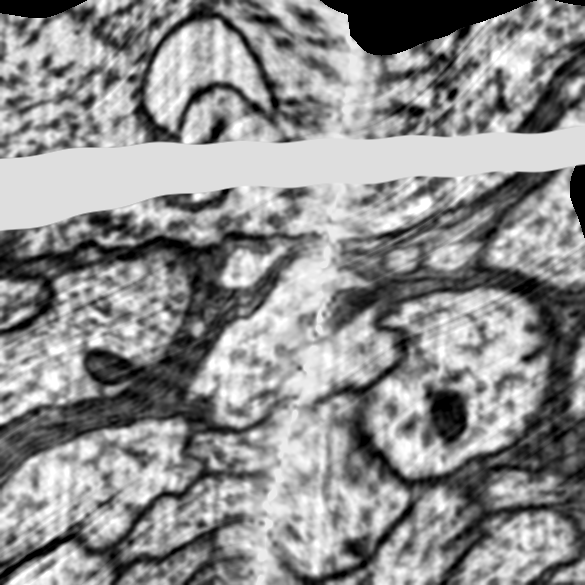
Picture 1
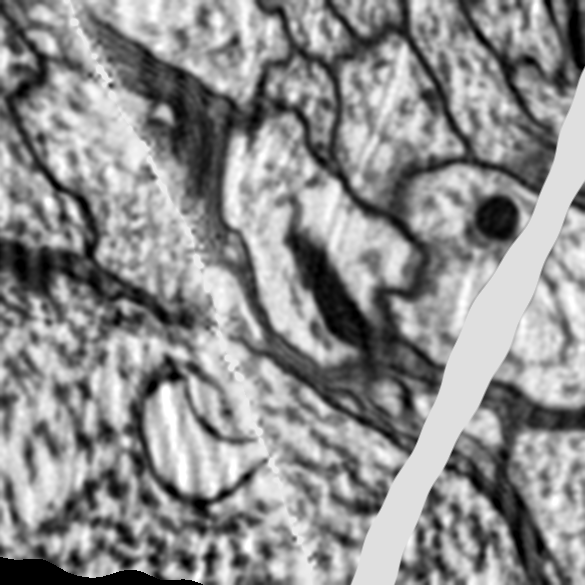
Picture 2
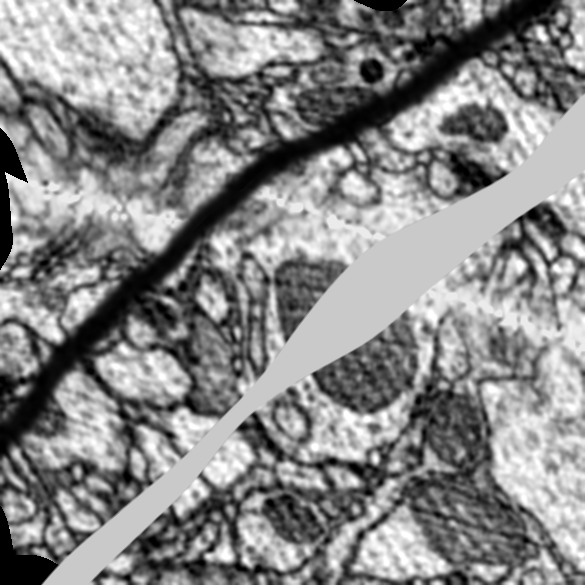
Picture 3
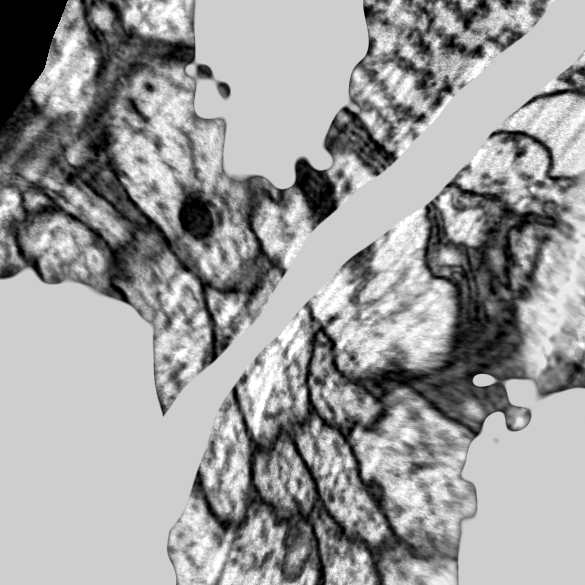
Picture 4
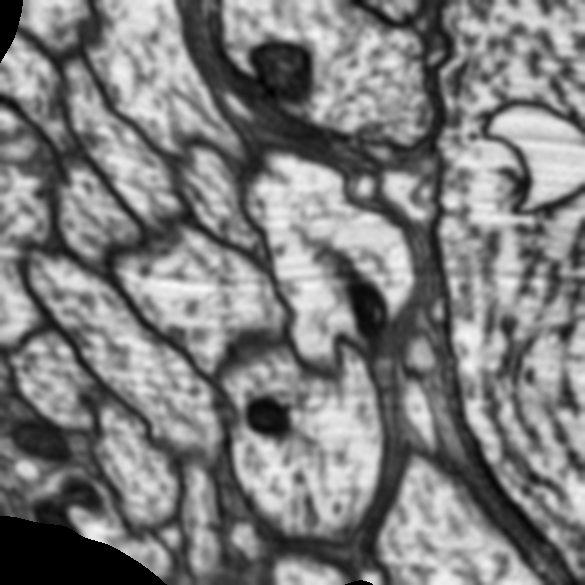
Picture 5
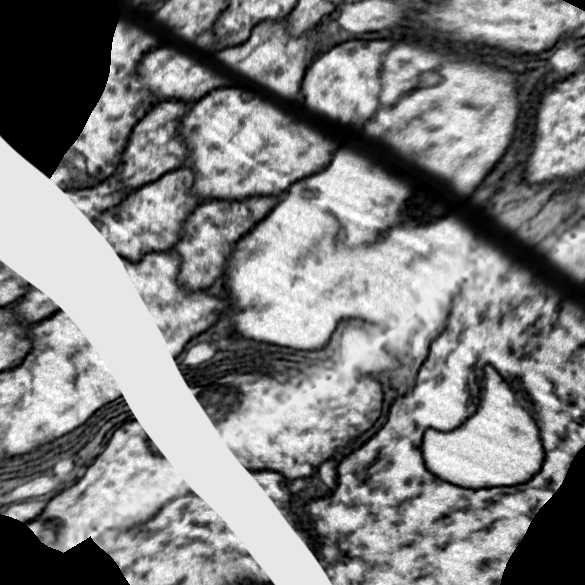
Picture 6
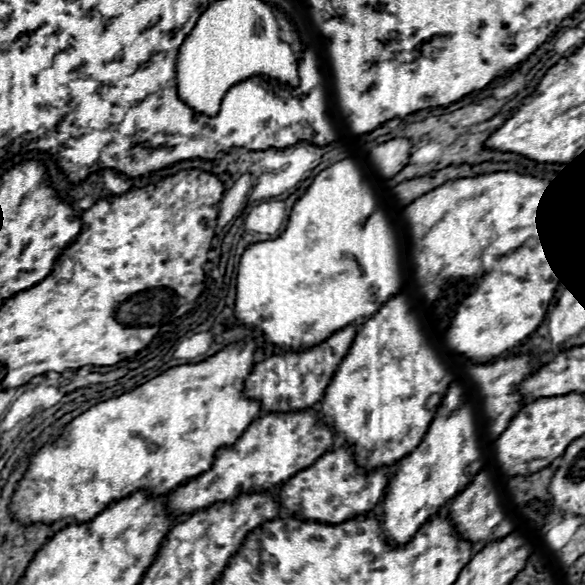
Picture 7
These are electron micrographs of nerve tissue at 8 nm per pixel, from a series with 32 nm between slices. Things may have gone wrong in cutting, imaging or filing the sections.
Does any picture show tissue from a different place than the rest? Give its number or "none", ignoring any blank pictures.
3

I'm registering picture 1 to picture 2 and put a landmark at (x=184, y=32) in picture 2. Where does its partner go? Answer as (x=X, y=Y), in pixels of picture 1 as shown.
(x=97, y=463)

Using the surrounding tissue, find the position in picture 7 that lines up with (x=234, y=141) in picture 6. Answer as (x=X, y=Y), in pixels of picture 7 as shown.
(x=381, y=400)

